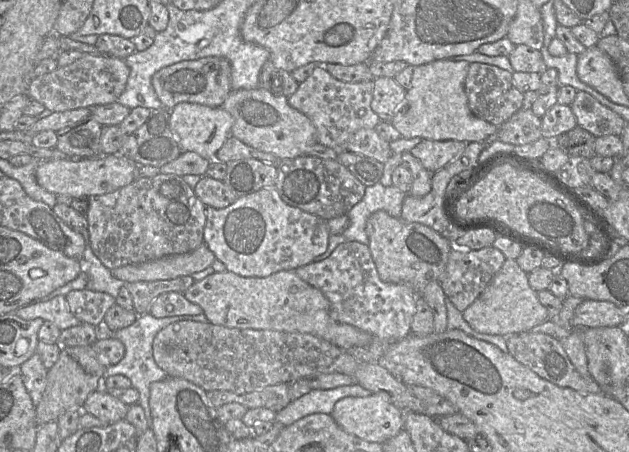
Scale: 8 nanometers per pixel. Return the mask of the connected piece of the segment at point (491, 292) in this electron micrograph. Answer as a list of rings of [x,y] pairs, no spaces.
[[[515,259],[505,260],[482,293],[462,312],[462,316],[475,331],[504,337],[529,332],[549,319],[548,310],[540,303],[537,292],[528,282],[528,274],[520,268]]]

